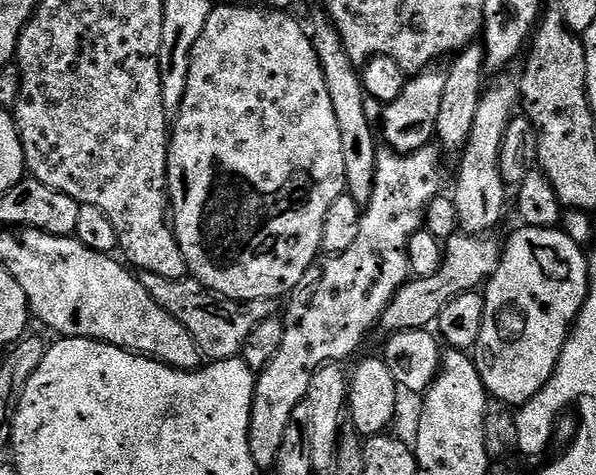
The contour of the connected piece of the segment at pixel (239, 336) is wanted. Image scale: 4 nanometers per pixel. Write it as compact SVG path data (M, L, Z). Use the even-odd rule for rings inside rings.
M140 271L139 277L143 288L151 292L155 304L175 316L175 320L179 320L179 324L183 324L183 328L191 332L202 355L209 360L238 357L247 336L251 336L251 332L255 332L255 328L263 324L263 320L274 317L279 310L276 298L236 302L222 294L214 294L212 290L199 288L197 279L192 276L167 280L163 276L155 276L155 272Z

